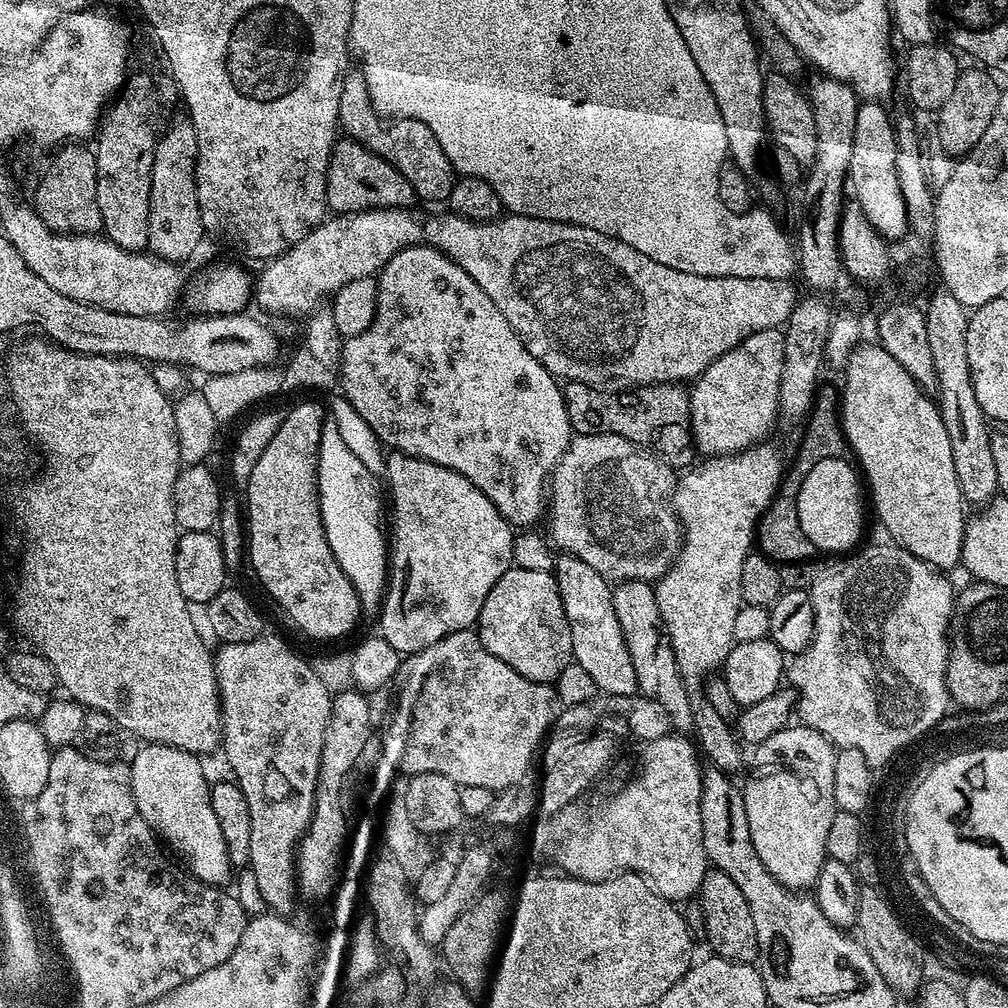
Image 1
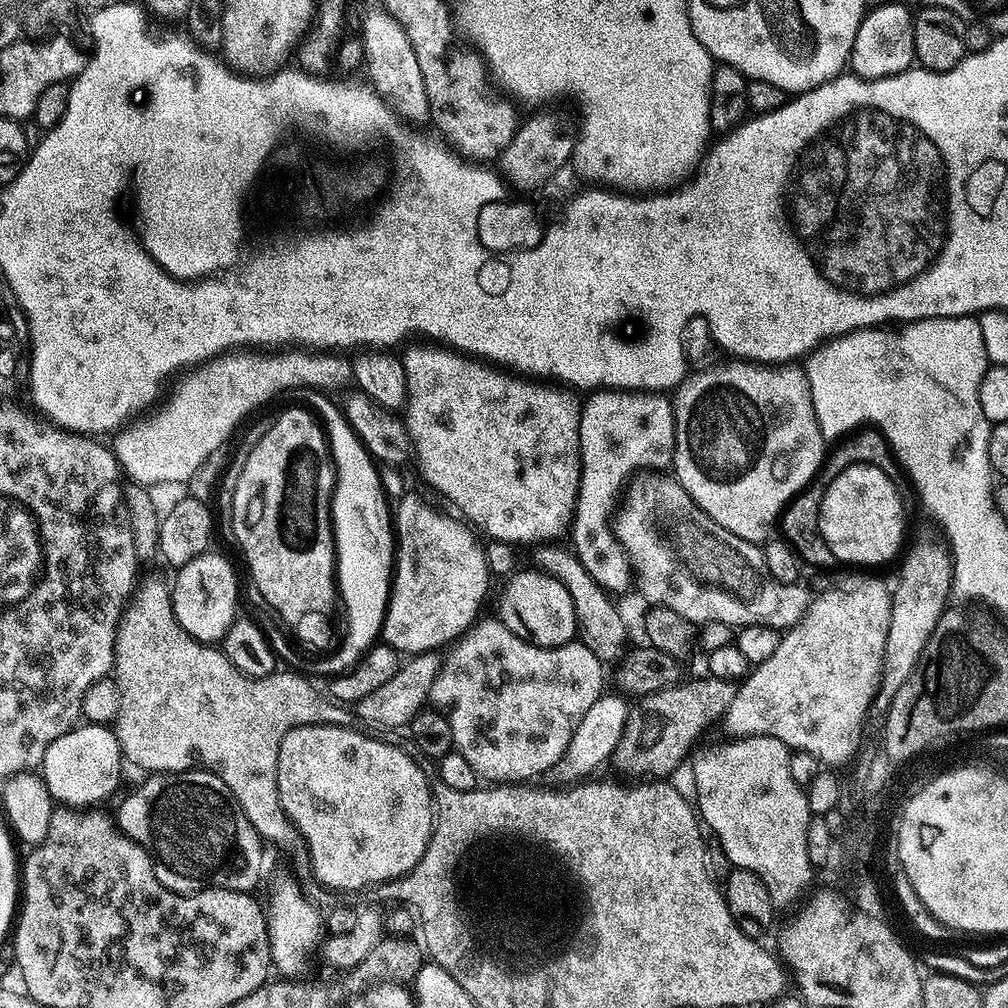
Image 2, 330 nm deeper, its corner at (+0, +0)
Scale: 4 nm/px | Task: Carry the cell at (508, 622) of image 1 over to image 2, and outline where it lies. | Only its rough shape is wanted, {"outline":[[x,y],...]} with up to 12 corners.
{"outline":[[517,570],[498,619],[543,648],[577,639],[570,590],[543,570]]}

